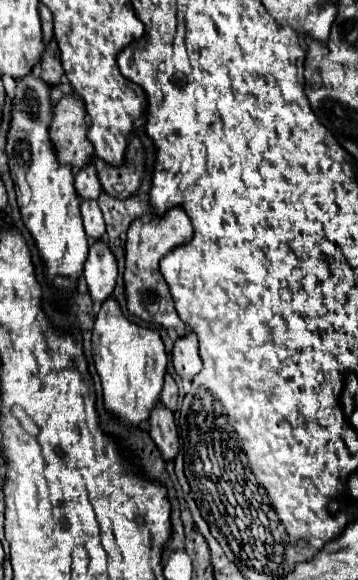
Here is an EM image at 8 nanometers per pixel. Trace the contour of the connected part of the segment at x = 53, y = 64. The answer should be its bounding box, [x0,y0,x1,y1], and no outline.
[40,40,64,86]

